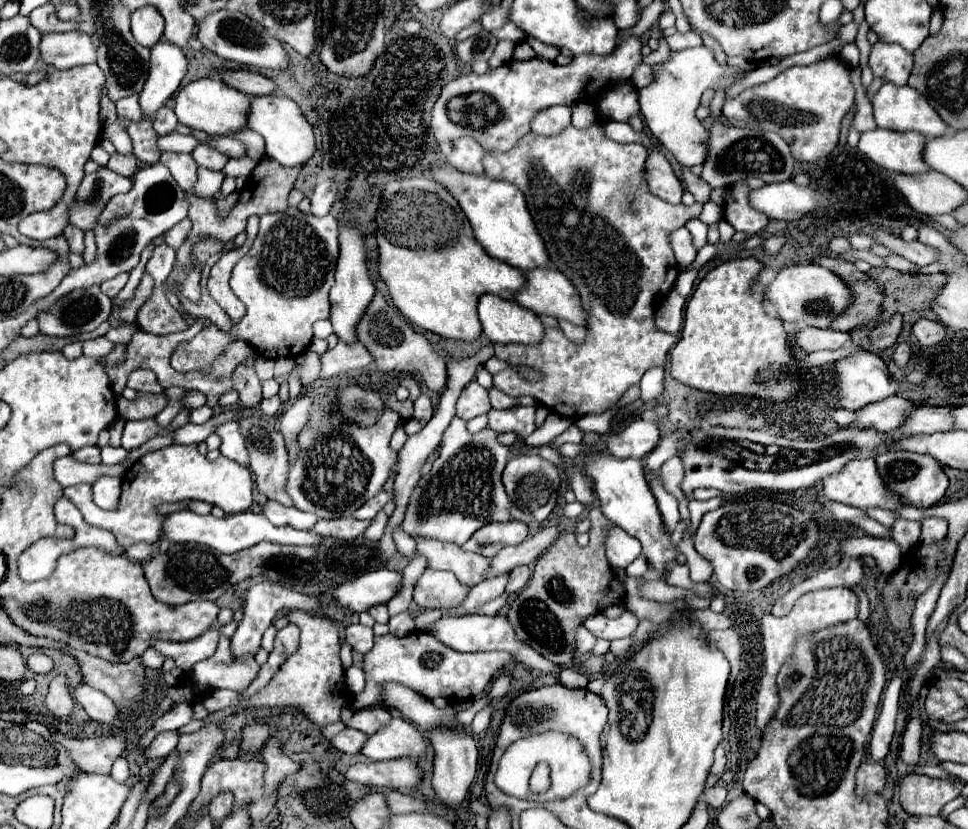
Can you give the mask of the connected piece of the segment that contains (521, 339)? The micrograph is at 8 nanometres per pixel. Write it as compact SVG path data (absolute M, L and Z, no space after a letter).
M493 295L479 299L479 319L483 335L491 343L535 345L545 335L545 327L537 315L519 307L515 301L503 301Z

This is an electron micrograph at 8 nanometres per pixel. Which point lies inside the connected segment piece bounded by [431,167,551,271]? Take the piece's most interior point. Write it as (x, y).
(501, 222)

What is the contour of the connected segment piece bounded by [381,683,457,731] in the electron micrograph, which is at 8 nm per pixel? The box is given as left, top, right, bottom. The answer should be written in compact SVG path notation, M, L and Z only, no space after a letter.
M387 683L381 689L381 705L397 709L405 719L419 725L423 731L439 725L457 725L455 707L437 709L429 699L415 693L413 689L397 683Z

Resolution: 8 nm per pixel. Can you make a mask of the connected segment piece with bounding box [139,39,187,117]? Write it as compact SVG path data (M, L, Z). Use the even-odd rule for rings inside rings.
M159 39L159 43L151 49L151 69L139 99L143 117L155 117L157 109L163 107L167 99L179 89L185 73L185 53L175 43Z

